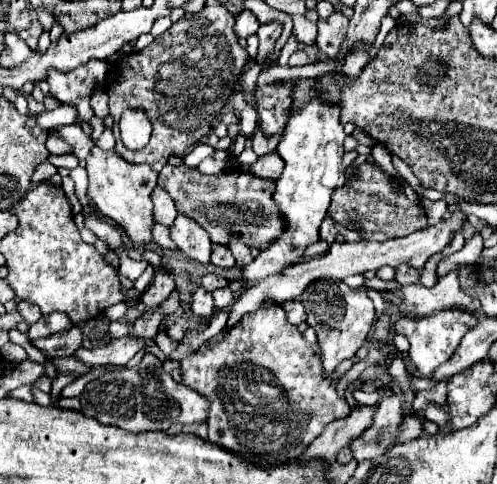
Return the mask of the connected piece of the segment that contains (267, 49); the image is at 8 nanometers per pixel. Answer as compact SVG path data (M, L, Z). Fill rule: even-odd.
M270 22L266 26L260 26L258 30L258 38L260 38L260 46L258 46L258 56L256 56L256 62L260 64L262 70L270 68L270 54L274 51L276 46L276 40L280 38L280 32L282 32L282 24L280 22Z

